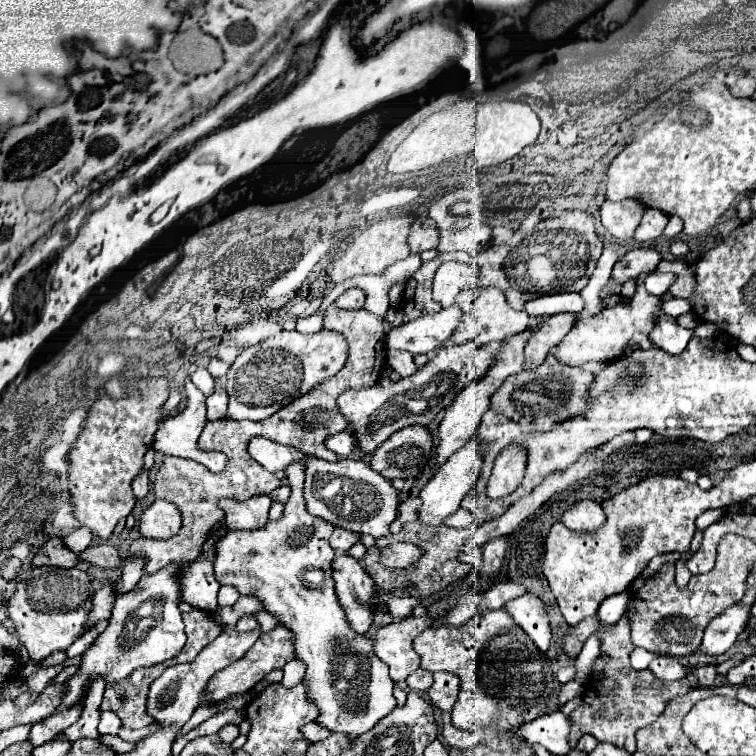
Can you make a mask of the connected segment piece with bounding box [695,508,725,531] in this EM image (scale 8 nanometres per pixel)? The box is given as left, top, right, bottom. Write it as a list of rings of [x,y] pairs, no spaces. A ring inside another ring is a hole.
[[[725,508],[709,509],[701,514],[696,520],[696,528],[704,531],[711,524],[719,521],[723,517]]]

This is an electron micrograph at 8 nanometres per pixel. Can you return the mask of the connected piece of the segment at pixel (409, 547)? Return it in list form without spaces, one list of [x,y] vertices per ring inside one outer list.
[[[391,544],[387,548],[381,550],[379,554],[379,562],[389,568],[389,570],[401,570],[401,568],[409,568],[413,566],[413,562],[417,562],[421,558],[423,550],[415,544]]]

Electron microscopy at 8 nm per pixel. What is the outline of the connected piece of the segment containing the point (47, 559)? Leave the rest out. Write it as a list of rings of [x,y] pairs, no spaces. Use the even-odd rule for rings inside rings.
[[[53,536],[49,538],[39,552],[33,556],[33,566],[57,566],[57,568],[75,568],[79,564],[79,558],[67,550],[61,542],[61,538]]]

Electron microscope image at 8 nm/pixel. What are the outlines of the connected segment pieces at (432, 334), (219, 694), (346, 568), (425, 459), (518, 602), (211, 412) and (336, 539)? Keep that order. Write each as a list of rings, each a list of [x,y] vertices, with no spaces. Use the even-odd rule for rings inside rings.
[[[455,306],[443,308],[433,316],[419,316],[413,322],[391,328],[385,336],[387,350],[403,350],[409,354],[433,356],[443,346],[461,320],[461,310]]]
[[[277,626],[273,628],[271,632],[267,634],[261,634],[259,640],[251,646],[251,650],[247,652],[247,656],[239,662],[235,662],[233,666],[227,666],[223,668],[221,672],[217,672],[213,676],[213,690],[207,694],[207,704],[219,704],[219,702],[225,702],[233,696],[241,696],[245,692],[249,692],[259,680],[263,680],[271,670],[277,670],[277,668],[283,668],[287,662],[291,662],[295,658],[295,652],[293,652],[293,634],[283,628],[283,626]]]
[[[343,554],[333,562],[333,580],[337,596],[349,624],[355,632],[365,634],[373,624],[375,614],[375,584],[359,564],[359,560]]]
[[[405,426],[397,430],[393,436],[389,436],[371,456],[371,468],[385,476],[387,480],[393,478],[417,478],[423,468],[431,460],[431,450],[433,450],[433,436],[427,426]]]
[[[523,594],[503,606],[513,620],[529,634],[541,652],[547,652],[551,642],[551,626],[545,612],[545,604],[535,594]]]
[[[215,378],[215,390],[205,400],[207,404],[207,420],[221,420],[227,414],[227,392],[221,382]]]
[[[335,528],[333,534],[331,534],[331,546],[337,554],[341,552],[347,552],[355,542],[359,542],[359,534],[355,532],[349,532],[345,528]]]

